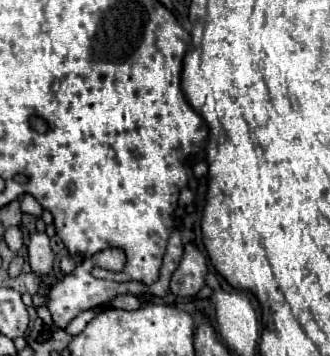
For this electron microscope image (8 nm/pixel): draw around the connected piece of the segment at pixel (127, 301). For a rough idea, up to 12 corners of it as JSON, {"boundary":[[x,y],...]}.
{"boundary":[[119,294],[109,302],[111,308],[137,310],[133,294]]}

